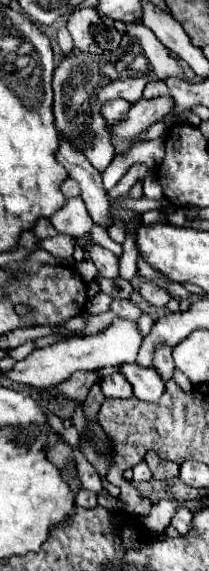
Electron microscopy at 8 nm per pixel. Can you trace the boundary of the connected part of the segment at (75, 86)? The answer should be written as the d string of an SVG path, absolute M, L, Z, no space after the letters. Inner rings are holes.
M126 24L126 34L122 36L122 44L110 56L92 56L84 52L76 52L62 60L62 64L54 72L54 116L56 128L62 134L68 134L84 154L92 166L100 172L112 162L112 146L108 146L108 134L104 134L104 118L100 114L100 104L112 98L124 98L128 102L136 102L142 96L142 90L152 80L166 80L166 78L180 78L184 80L184 68L174 58L168 48L148 30L144 24ZM144 58L144 66L136 66L134 60ZM92 84L92 92L86 96L84 104L84 88Z

